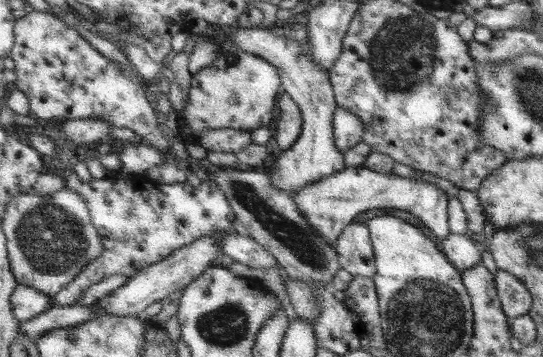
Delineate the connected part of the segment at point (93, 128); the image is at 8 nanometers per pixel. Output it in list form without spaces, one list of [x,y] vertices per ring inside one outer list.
[[[76,119],[62,122],[60,132],[75,145],[94,143],[110,136],[110,123],[100,119]]]

